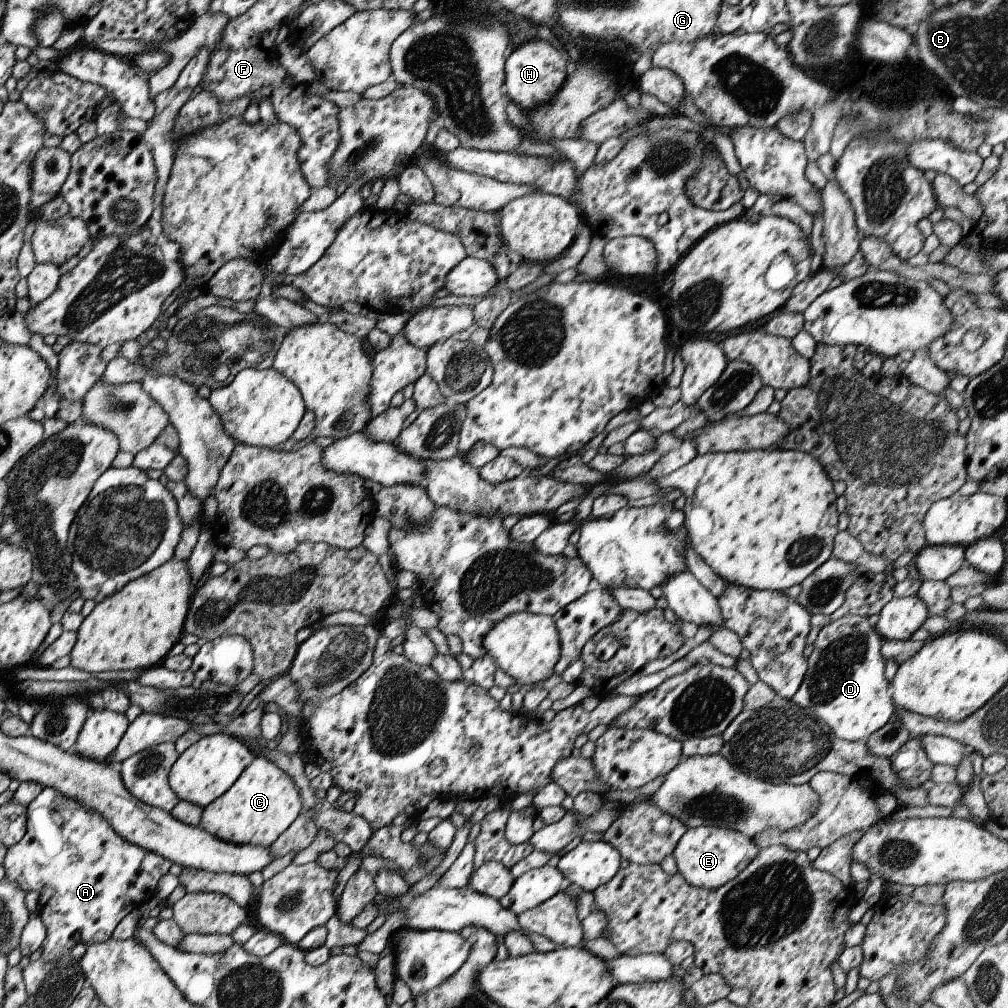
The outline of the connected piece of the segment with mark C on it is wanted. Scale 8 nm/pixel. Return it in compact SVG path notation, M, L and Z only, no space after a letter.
M256 756L227 792L204 807L199 826L233 844L270 847L302 812L303 799L294 780L274 762Z

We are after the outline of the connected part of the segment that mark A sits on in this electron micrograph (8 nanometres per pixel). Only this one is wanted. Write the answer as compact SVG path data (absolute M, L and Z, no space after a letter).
M44 787L43 792L27 806L27 830L26 834L20 842L7 848L7 854L4 858L3 868L5 876L13 879L22 890L35 891L39 895L39 916L46 928L47 934L44 943L42 944L42 959L54 961L61 958L63 955L70 954L73 946L77 942L83 942L86 946L93 943L102 943L112 938L112 934L121 920L134 909L142 907L146 902L156 901L156 888L158 881L162 876L165 876L170 871L173 863L170 860L164 859L162 856L154 852L145 850L136 844L131 844L122 836L119 836L109 824L109 821L101 816L98 812L82 805L79 801L74 801L71 797L66 797L53 787Z

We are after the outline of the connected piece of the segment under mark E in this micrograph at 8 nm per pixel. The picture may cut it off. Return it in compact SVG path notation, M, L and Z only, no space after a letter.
M695 827L688 829L680 838L674 851L679 873L691 886L716 889L733 880L752 863L758 855L758 849L752 839L743 833L721 827Z

